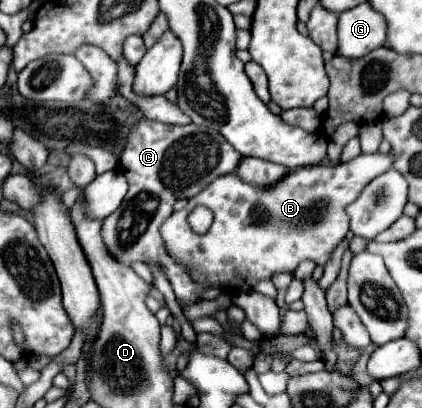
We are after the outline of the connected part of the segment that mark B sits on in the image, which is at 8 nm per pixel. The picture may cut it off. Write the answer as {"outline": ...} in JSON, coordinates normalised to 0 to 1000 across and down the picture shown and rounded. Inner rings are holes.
{"outline":[[[855,375],[794,409],[742,404],[737,414],[690,414],[656,453],[628,463],[566,439],[557,424],[538,424],[457,478],[429,517],[410,517],[382,551],[391,610],[443,659],[462,694],[524,708],[538,723],[595,713],[614,689],[642,684],[652,669],[694,669],[723,635],[770,650],[789,610],[827,571],[818,507],[851,483],[874,444],[922,419],[927,395],[927,380]],[[467,502],[495,507],[509,527],[505,551],[481,576],[457,571],[443,547],[443,527]]]}

